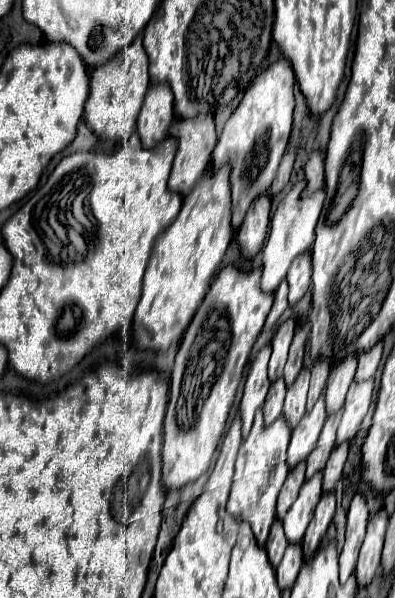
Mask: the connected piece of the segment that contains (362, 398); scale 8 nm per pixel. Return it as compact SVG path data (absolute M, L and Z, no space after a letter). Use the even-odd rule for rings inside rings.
M362 381L362 383L352 383L348 397L346 397L346 405L344 405L344 413L342 413L342 421L338 427L338 439L336 445L354 439L354 435L360 429L360 423L364 419L364 415L368 413L368 407L372 403L372 389L374 389L374 381Z

